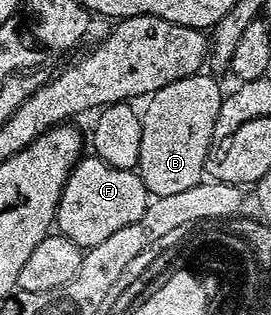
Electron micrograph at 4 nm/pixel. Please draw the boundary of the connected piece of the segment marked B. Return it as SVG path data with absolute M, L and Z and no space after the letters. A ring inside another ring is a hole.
M197 73L190 77L182 77L162 89L158 89L147 100L148 108L142 111L142 153L138 174L146 185L149 196L161 199L174 197L174 193L183 193L186 189L194 189L205 178L208 157L212 149L214 125L218 121L218 113L224 104L225 92L211 79L211 74Z

